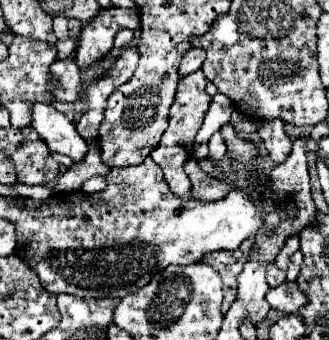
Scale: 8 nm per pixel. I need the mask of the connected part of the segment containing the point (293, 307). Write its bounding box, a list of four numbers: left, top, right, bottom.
[266,281,308,313]

